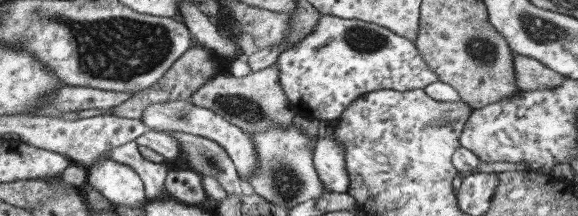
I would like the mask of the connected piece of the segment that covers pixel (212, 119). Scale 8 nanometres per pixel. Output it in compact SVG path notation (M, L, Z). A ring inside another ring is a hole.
M178 99L164 103L151 103L144 108L140 121L150 130L160 132L179 131L214 141L231 159L236 174L241 180L244 180L246 176L250 176L257 169L257 151L251 139L239 127L228 123L220 115L216 115L216 113L204 107L198 107L189 100Z

